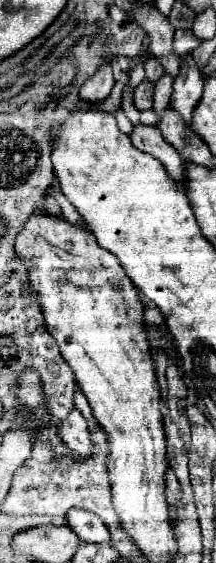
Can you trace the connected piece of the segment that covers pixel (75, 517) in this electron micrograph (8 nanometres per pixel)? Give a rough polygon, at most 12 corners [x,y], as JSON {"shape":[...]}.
{"shape":[[69,509],[67,527],[85,543],[107,543],[109,531],[97,515]]}

